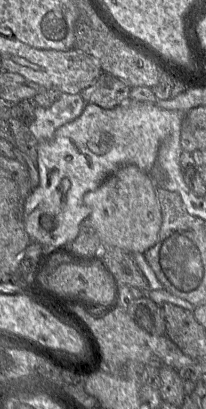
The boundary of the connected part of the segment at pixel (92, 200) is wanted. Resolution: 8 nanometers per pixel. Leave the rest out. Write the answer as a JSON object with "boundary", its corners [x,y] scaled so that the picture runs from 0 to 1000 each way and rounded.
{"boundary":[[[607,403],[544,423],[471,462],[403,482],[432,509],[432,545],[500,604],[573,604],[626,616],[699,619],[767,589],[786,521],[757,484],[757,447],[660,403]]]}

